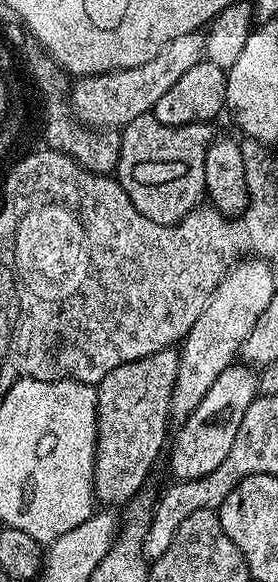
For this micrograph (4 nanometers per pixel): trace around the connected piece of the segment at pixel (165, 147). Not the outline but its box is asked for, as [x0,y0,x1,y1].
[117,114,217,224]

